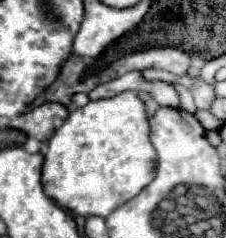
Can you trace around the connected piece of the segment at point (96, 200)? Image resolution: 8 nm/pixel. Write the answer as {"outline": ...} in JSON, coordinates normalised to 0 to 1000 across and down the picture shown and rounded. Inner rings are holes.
{"outline":[[[597,378],[535,387],[500,412],[456,412],[323,462],[270,538],[235,555],[208,605],[190,681],[190,798],[270,874],[358,908],[473,908],[518,866],[606,824],[677,748],[695,714],[695,639],[659,597],[659,496],[633,420]]]}

